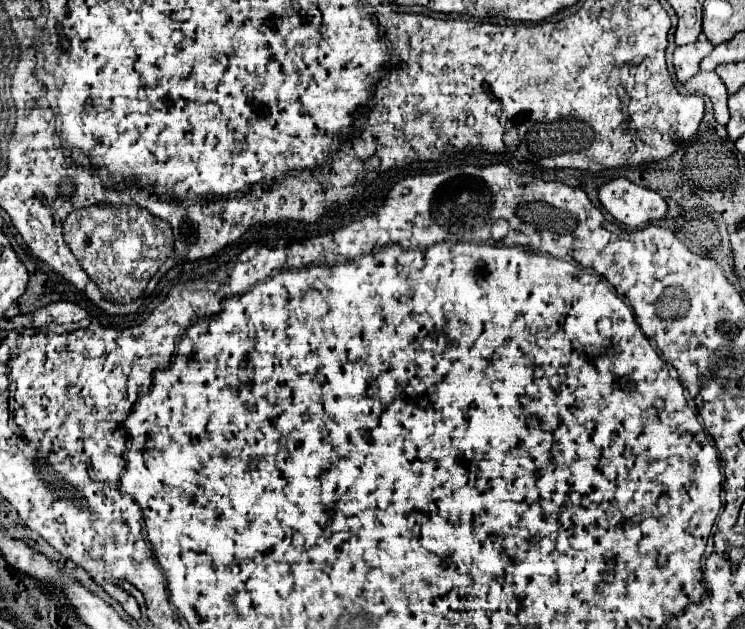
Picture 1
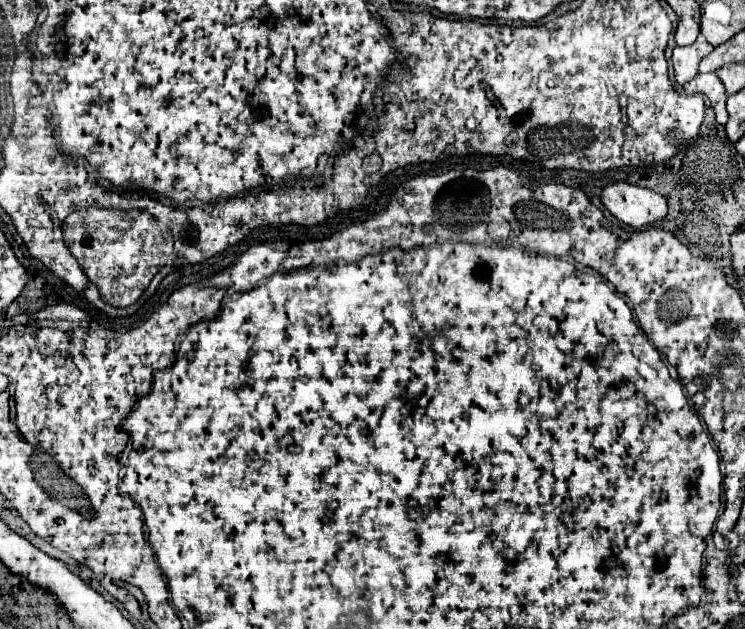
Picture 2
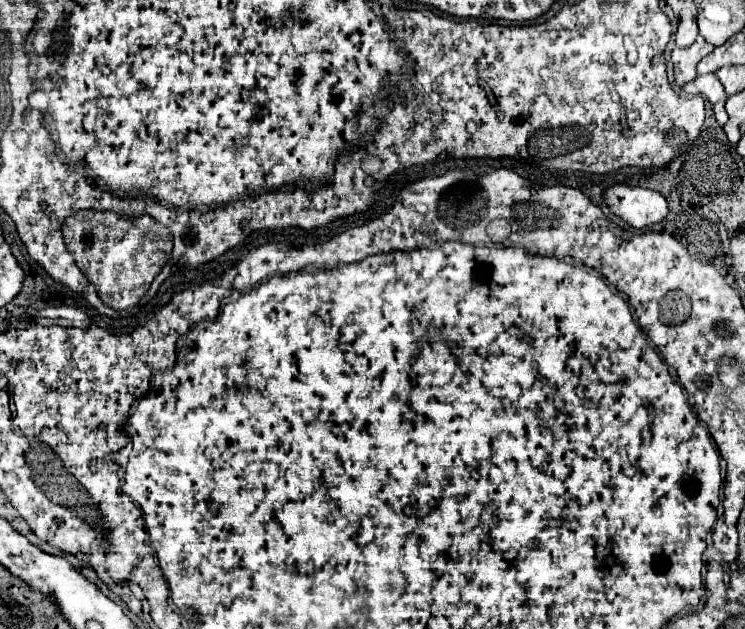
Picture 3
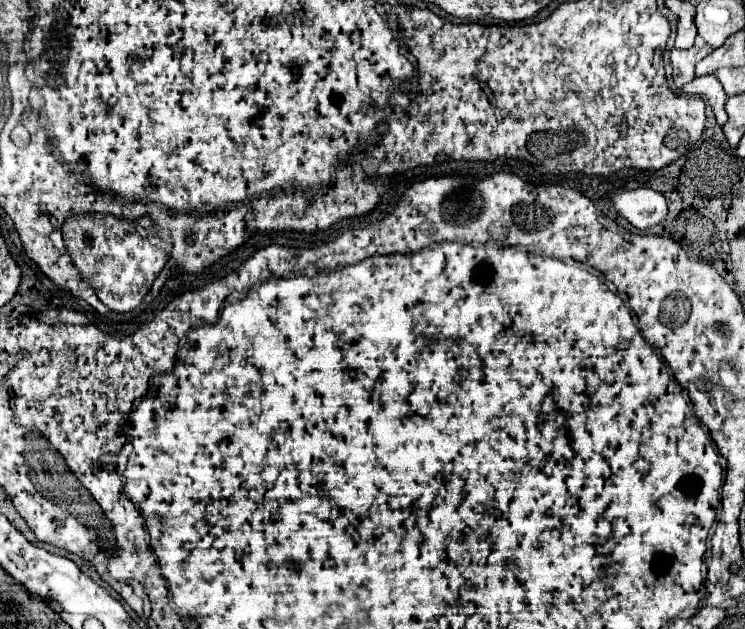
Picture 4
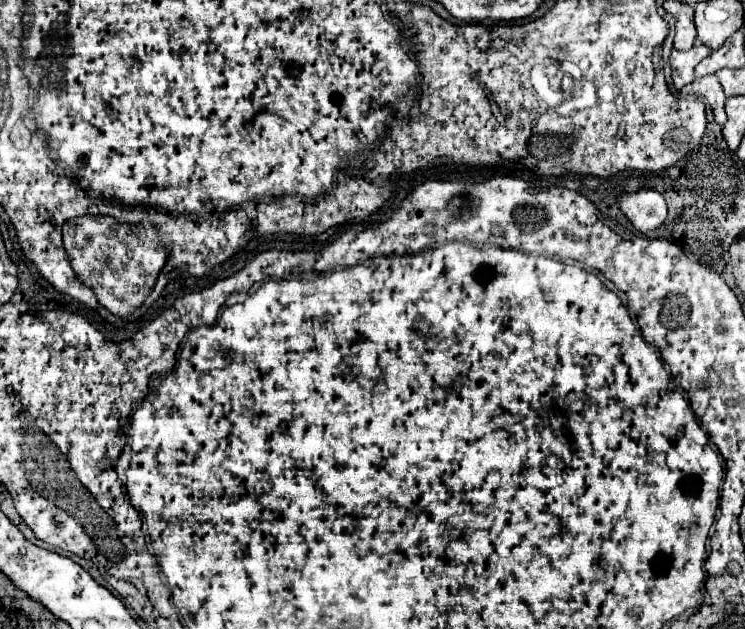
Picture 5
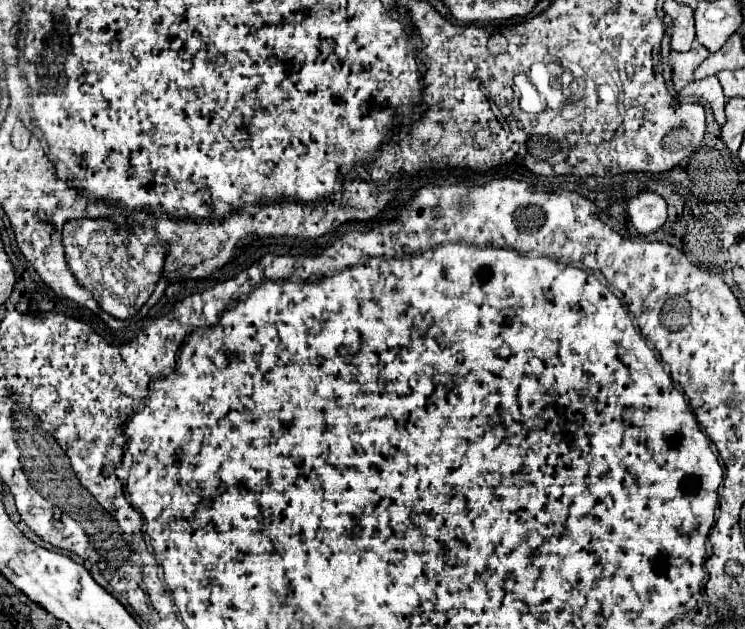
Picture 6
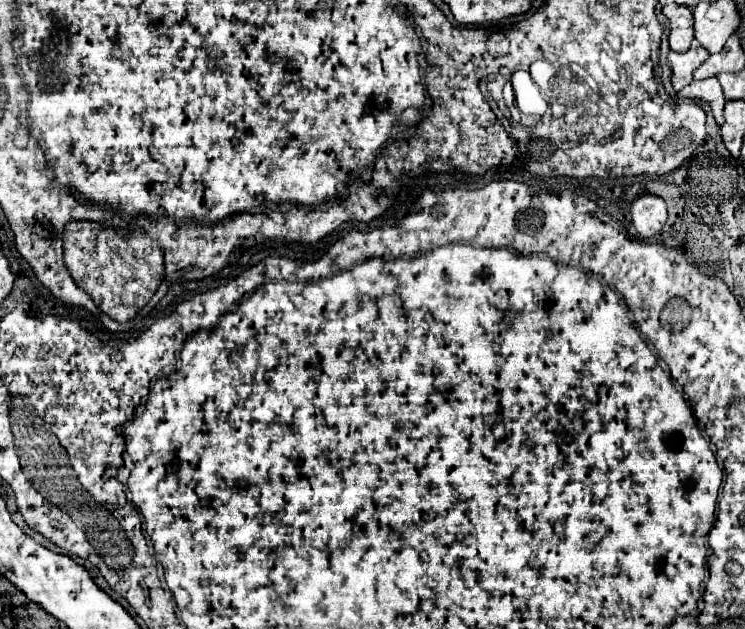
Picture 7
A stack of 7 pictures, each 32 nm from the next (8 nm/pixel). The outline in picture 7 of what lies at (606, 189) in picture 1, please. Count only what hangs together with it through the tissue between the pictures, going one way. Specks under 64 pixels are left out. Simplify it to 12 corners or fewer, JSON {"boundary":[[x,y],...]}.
{"boundary":[[658,196],[632,202],[632,222],[646,240],[666,224],[666,204]]}

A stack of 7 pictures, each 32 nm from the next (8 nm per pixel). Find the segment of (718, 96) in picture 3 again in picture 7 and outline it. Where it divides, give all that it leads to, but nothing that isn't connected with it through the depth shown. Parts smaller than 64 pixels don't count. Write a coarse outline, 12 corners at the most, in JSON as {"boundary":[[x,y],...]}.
{"boundary":[[716,78],[692,82],[678,92],[680,98],[708,104],[716,122],[724,124],[724,104]]}

